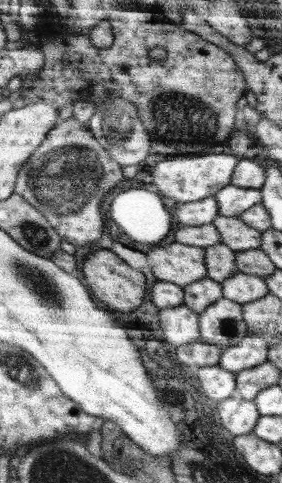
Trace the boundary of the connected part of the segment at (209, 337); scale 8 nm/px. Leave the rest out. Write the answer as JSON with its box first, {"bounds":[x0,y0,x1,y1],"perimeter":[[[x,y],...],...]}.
{"bounds":[199,297,247,350],"perimeter":[[[222,297],[199,314],[199,340],[225,350],[247,337],[243,304]]]}

